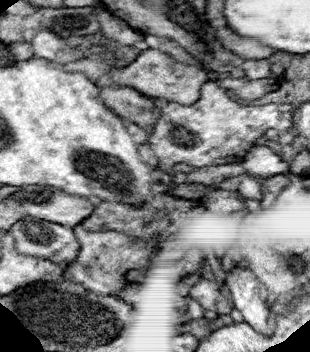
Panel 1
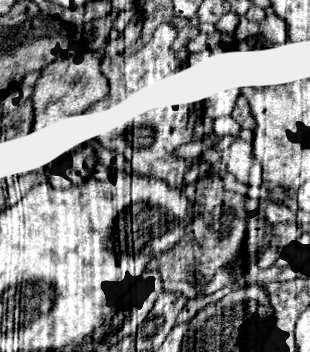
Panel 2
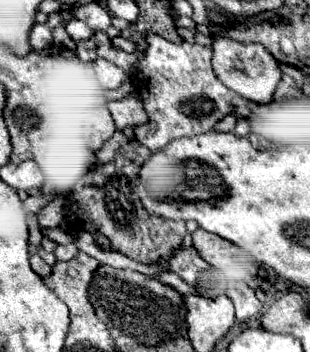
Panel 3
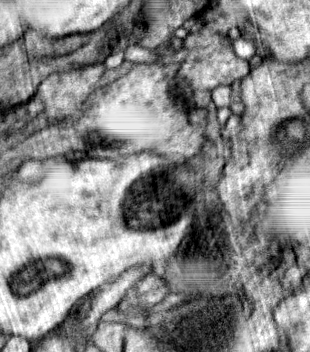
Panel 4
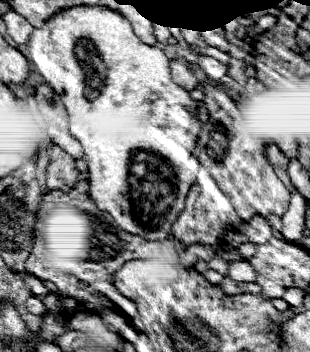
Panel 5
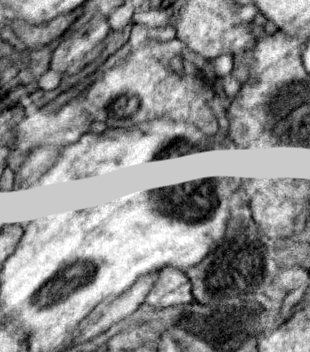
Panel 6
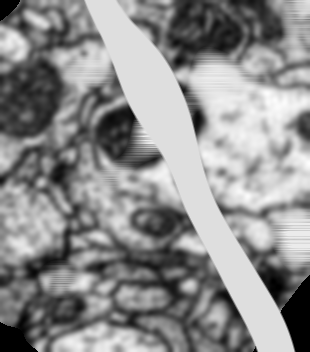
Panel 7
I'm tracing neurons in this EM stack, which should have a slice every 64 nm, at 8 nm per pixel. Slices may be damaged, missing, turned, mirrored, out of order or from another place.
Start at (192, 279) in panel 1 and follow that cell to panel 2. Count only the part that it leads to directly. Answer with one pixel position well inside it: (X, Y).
(268, 259)

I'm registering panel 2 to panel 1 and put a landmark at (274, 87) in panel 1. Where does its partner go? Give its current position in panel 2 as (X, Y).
(143, 17)

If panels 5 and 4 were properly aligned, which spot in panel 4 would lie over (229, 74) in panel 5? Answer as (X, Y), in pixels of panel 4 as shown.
(22, 128)

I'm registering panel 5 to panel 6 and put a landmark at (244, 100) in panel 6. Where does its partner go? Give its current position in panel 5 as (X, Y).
(204, 289)

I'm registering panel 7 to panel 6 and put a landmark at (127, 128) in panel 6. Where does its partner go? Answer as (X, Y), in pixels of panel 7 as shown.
(164, 204)

